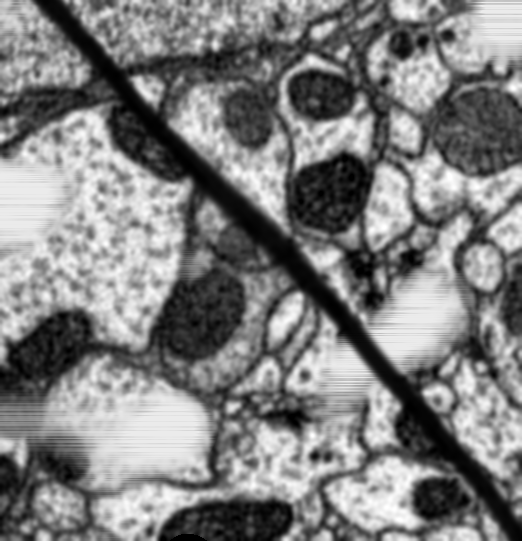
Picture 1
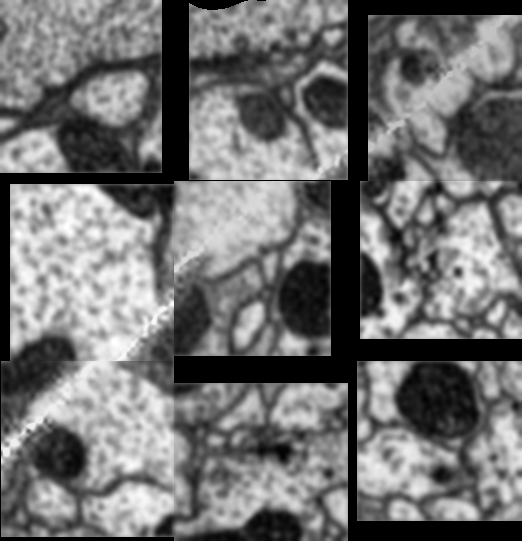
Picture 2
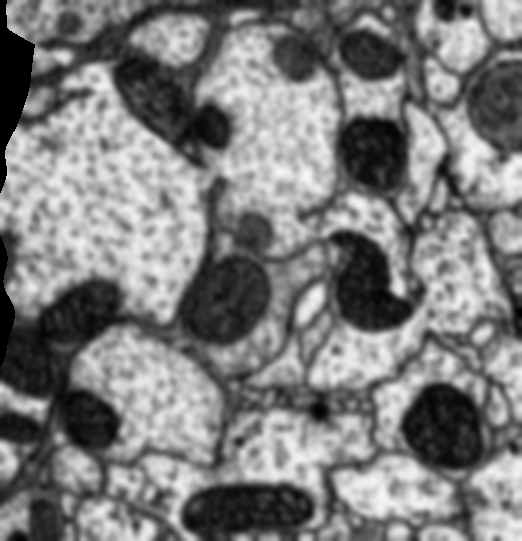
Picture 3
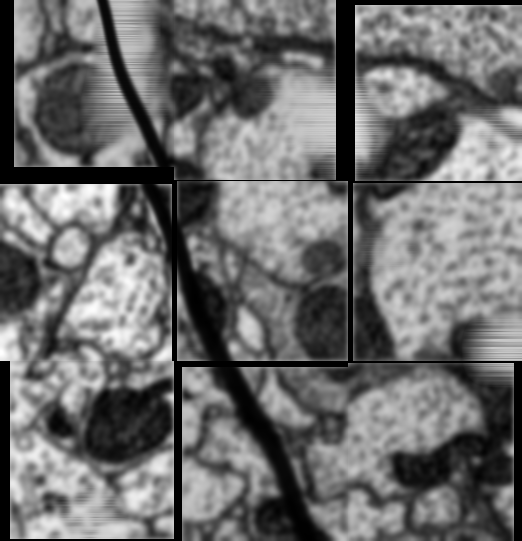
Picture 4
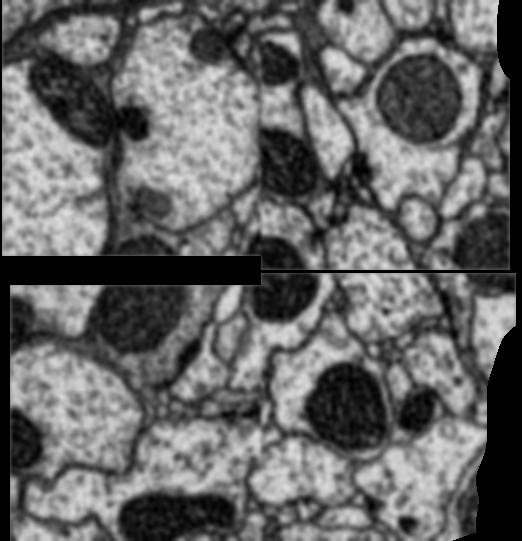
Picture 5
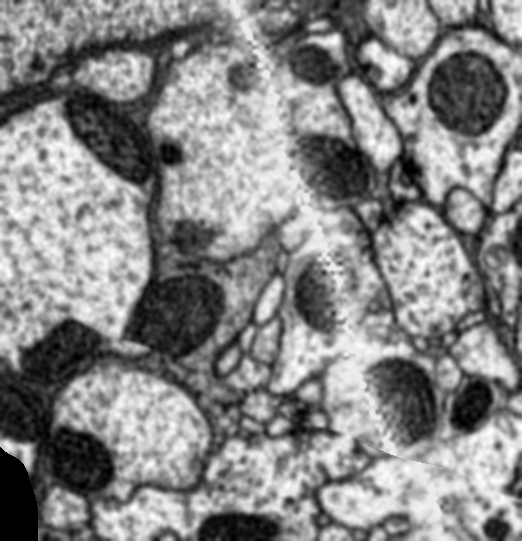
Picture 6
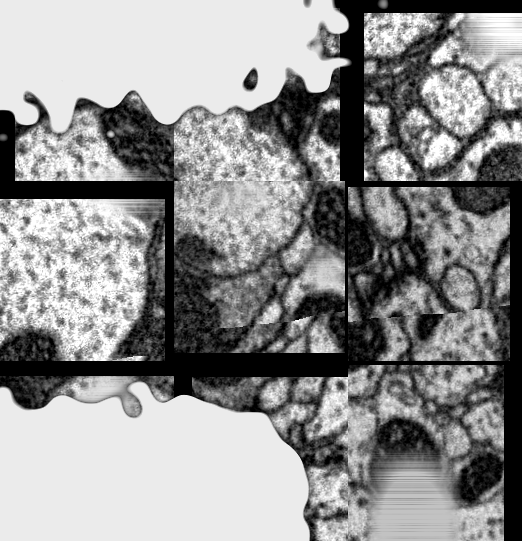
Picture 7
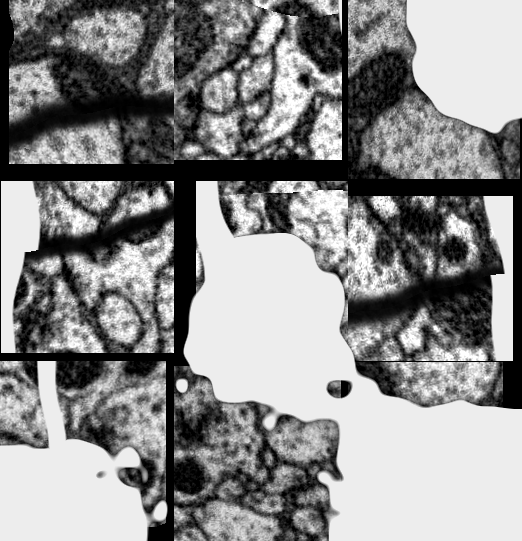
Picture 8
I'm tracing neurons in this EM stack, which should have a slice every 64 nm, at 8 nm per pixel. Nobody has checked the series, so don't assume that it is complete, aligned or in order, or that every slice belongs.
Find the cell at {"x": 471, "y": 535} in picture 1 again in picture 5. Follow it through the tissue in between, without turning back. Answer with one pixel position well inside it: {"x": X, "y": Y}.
{"x": 348, "y": 516}

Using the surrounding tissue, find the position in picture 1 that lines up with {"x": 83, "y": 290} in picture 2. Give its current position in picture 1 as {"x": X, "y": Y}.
{"x": 101, "y": 260}

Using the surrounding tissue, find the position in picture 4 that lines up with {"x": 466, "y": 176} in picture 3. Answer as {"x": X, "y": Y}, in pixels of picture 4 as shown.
{"x": 111, "y": 199}

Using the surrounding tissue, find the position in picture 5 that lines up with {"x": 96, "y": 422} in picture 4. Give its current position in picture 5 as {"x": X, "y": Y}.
{"x": 379, "y": 412}

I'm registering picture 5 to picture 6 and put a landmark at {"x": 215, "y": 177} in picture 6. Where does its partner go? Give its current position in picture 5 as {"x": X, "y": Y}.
{"x": 174, "y": 141}

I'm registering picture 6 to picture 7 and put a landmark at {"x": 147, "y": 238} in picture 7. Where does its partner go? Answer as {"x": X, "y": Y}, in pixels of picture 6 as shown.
{"x": 145, "y": 200}

